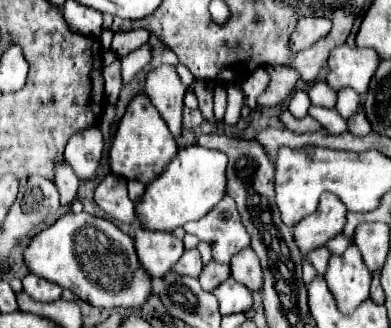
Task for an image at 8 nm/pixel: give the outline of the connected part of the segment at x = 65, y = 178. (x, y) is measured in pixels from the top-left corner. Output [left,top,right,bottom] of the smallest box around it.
[56,161,80,207]

